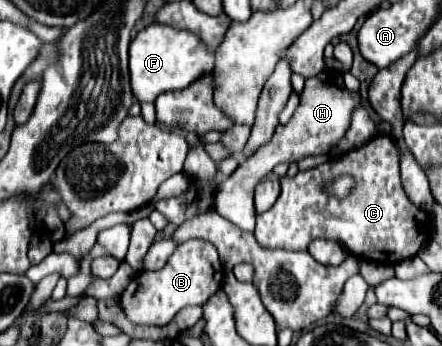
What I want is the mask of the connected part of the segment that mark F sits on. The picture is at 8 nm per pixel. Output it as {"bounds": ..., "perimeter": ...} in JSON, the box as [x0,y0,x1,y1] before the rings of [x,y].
{"bounds":[130,23,214,103],"perimeter":[[[152,23],[142,29],[130,43],[130,87],[138,103],[154,103],[160,93],[186,89],[196,77],[210,73],[214,67],[214,55],[206,51],[206,45],[192,33]]]}

